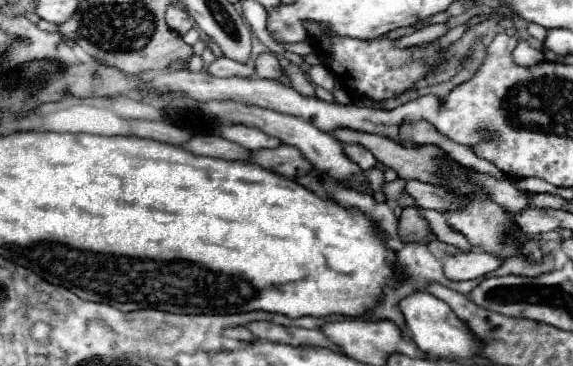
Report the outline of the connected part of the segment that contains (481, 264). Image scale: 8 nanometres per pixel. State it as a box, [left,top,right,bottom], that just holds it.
[444,251,504,281]

